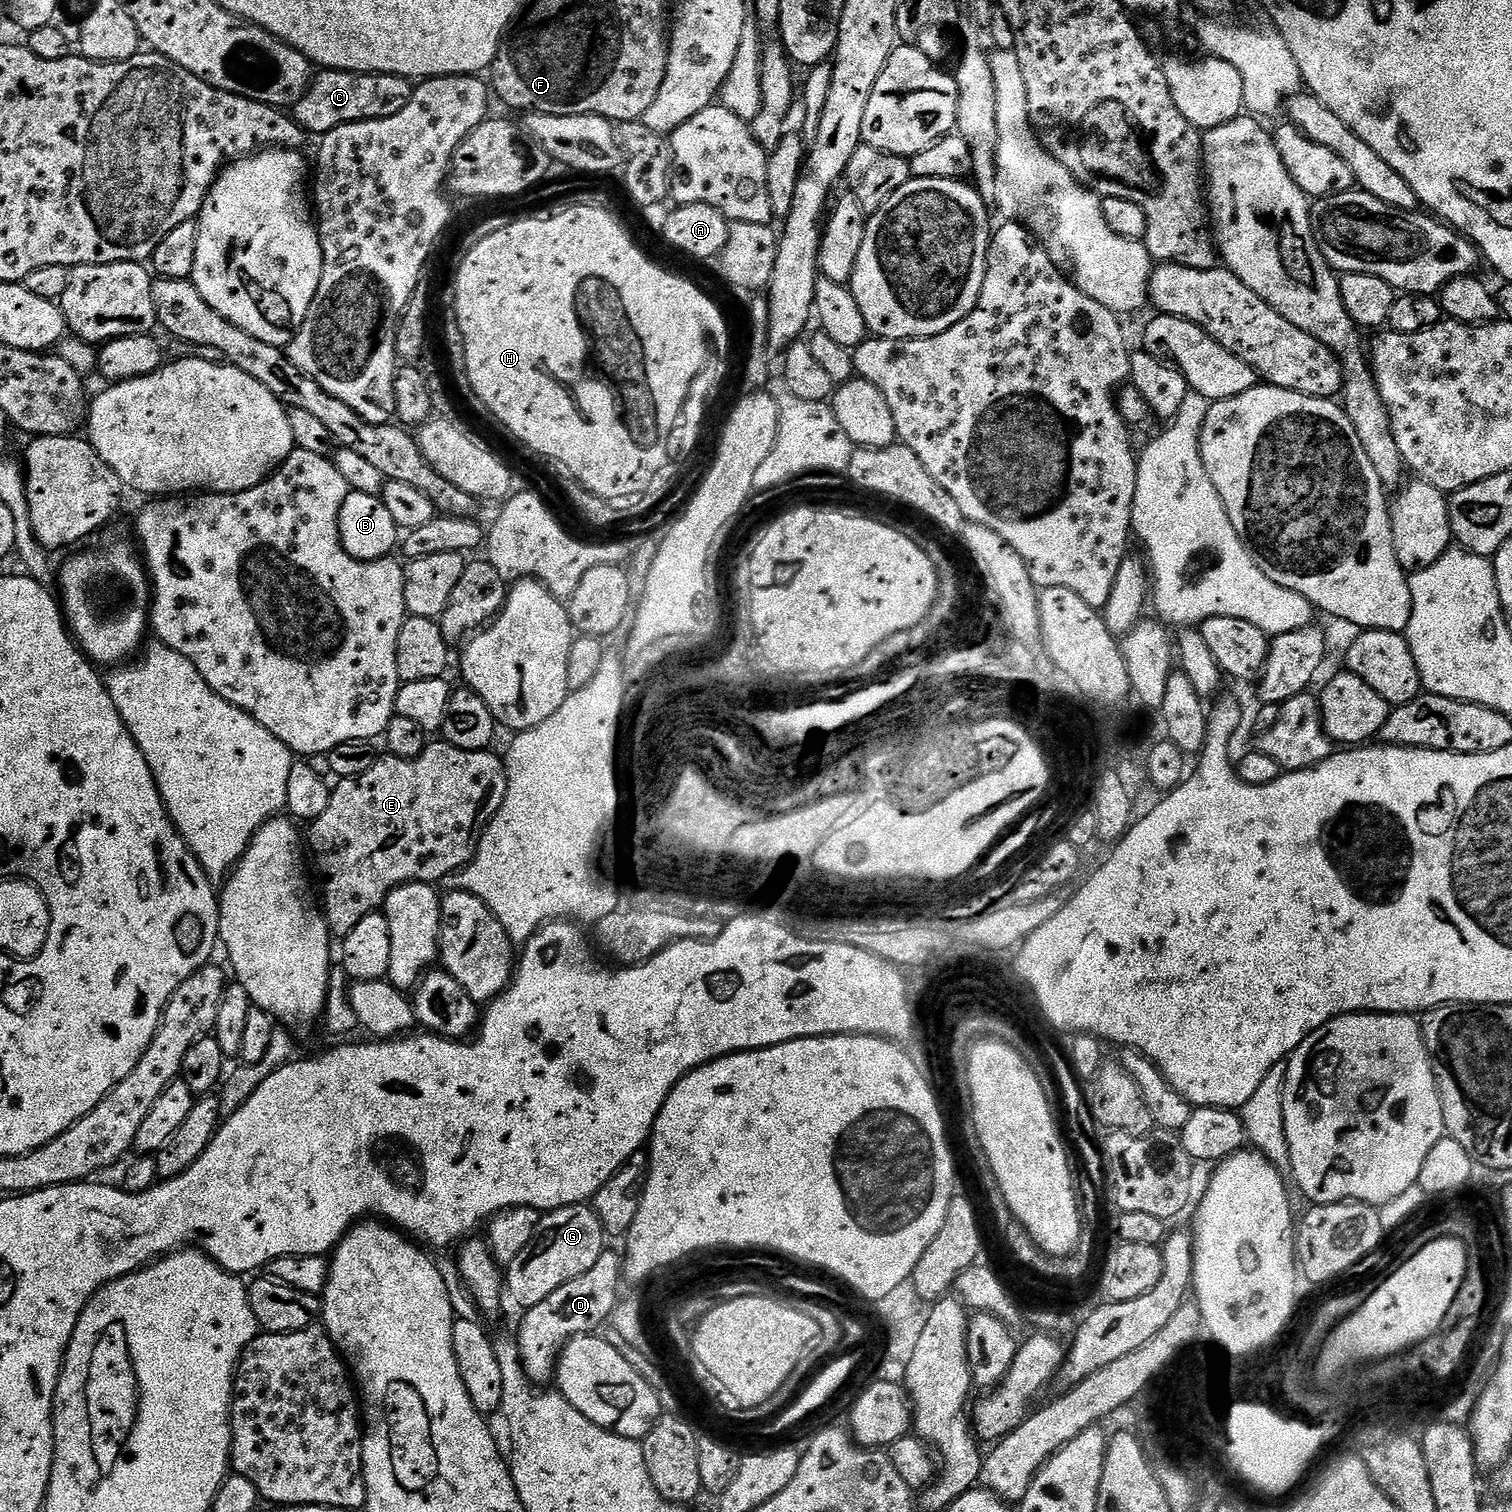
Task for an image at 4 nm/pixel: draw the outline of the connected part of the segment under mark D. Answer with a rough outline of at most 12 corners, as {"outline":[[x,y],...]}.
{"outline":[[606,1250],[527,1309],[514,1339],[537,1386],[575,1336],[604,1328],[622,1299],[619,1251]]}

